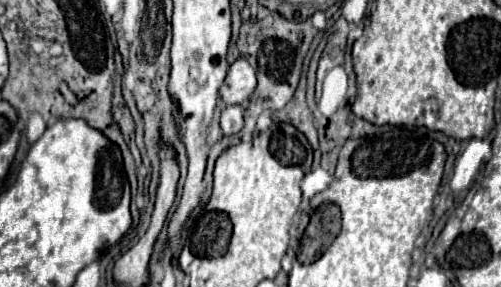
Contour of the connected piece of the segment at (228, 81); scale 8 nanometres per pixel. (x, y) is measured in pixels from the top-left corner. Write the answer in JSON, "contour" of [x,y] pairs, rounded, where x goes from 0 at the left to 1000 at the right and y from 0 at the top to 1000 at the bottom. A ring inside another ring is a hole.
{"contour":[[[477,199],[453,247],[453,268],[437,310],[441,345],[461,366],[461,359],[485,359],[497,345],[497,331],[509,310],[509,247],[493,220],[489,199]]]}

